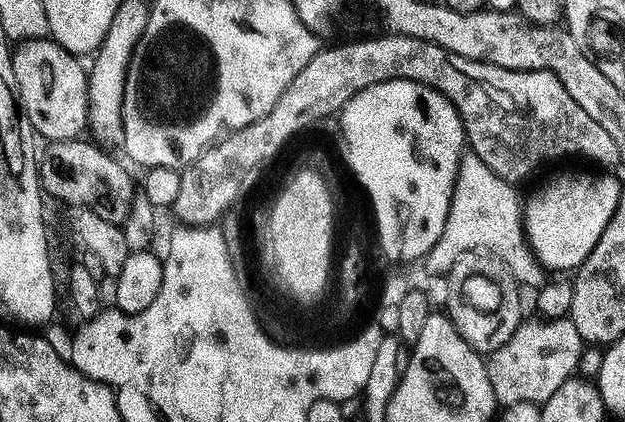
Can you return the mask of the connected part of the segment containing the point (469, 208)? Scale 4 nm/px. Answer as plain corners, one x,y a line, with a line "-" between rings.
470,152
464,153
445,232
425,259
428,272
450,275
457,260
461,260
466,254
482,252
503,259
520,287
546,286
549,274
527,244
527,229
523,227
524,203
521,198
519,202
519,194
515,190
518,189
512,183
501,180
501,176
497,176
497,172
493,172
493,168
485,164
485,160

